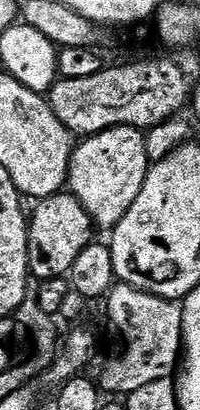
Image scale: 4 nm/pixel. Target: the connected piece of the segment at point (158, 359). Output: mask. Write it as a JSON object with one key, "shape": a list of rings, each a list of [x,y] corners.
{"shape":[[[120,282],[114,283],[109,289],[108,300],[109,316],[125,339],[125,357],[122,360],[114,359],[110,363],[109,369],[100,378],[100,391],[105,394],[128,394],[151,382],[170,379],[178,371],[179,361],[183,356],[182,305]]]}

